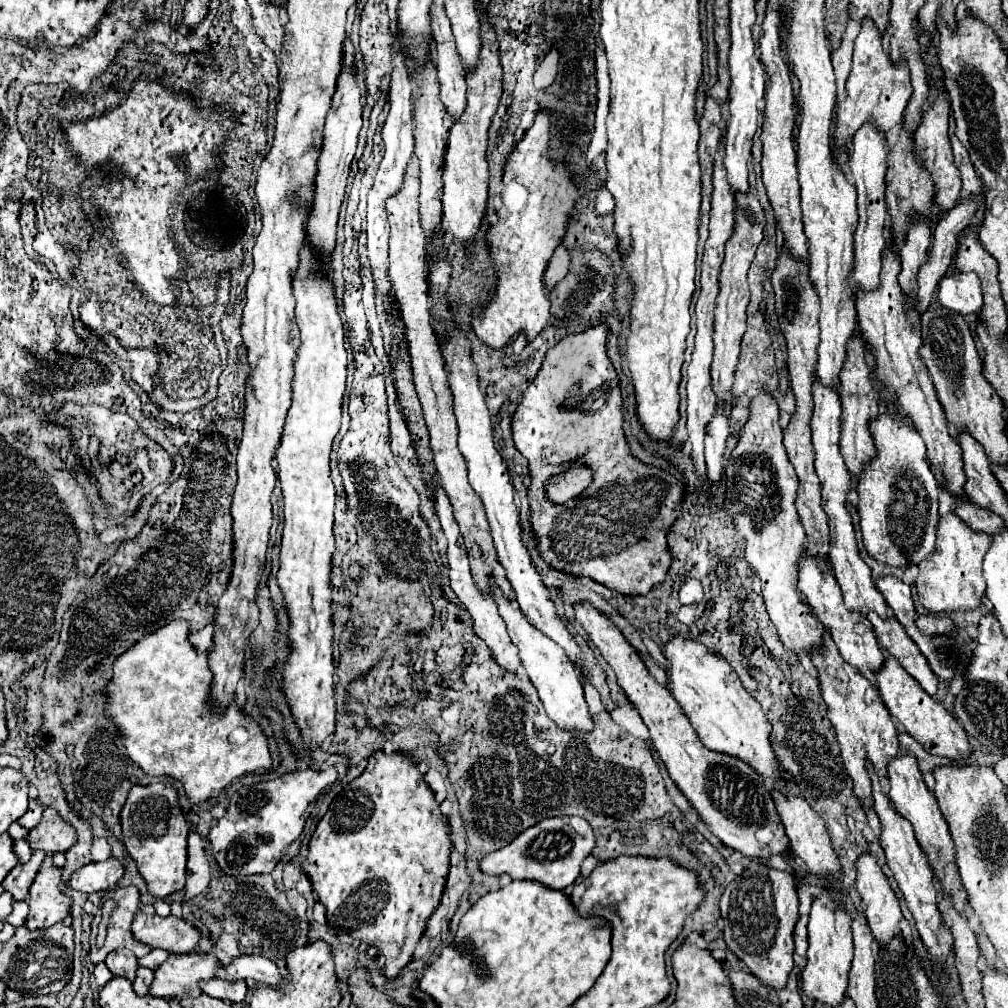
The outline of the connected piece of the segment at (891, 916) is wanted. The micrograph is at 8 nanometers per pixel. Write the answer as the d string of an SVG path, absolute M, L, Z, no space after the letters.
M863 852L857 858L857 890L865 902L865 916L873 936L887 944L901 932L901 908L873 852Z

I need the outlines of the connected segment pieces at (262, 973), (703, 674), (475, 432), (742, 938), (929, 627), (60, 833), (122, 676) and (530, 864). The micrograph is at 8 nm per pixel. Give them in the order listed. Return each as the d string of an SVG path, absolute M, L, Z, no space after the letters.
M239 956L229 966L225 966L227 980L257 980L267 986L281 986L285 980L281 978L275 962L263 956Z
M679 634L663 644L663 656L669 664L669 692L681 706L683 714L689 718L691 726L697 730L701 742L715 752L727 752L745 760L763 778L777 778L777 770L781 770L781 766L777 764L769 744L771 724L767 722L761 706L741 686L729 662L711 652L705 644Z
M439 318L439 324L443 326L443 332L439 334L439 340L441 340L439 348L441 348L443 360L445 360L445 370L449 374L449 386L451 386L453 398L455 398L455 416L459 422L459 450L465 456L467 466L469 466L469 482L485 504L487 520L491 524L491 536L493 536L493 542L497 548L497 560L501 562L501 566L507 572L507 578L515 590L517 602L519 602L523 614L527 616L527 620L533 626L537 626L543 634L553 638L565 650L567 658L571 662L575 662L579 670L583 670L585 662L581 658L581 650L575 644L575 640L571 638L571 634L567 632L565 624L559 620L555 604L549 598L549 588L543 584L539 572L535 570L535 566L531 562L527 546L521 542L519 508L513 498L513 486L511 486L507 466L503 464L503 458L493 444L493 426L491 426L485 394L481 394L481 388L479 388L477 366L473 366L473 360L471 360L471 342L465 336L465 332L459 328L455 318L451 320L451 324L441 322L441 318Z
M759 864L759 872L753 876L739 876L727 884L721 896L721 916L725 920L723 938L727 946L739 956L739 960L755 974L765 986L779 990L787 984L789 972L793 970L793 928L799 918L799 898L795 878L787 872L765 868Z
M923 614L917 618L917 626L925 634L941 634L953 628L953 620L947 614Z
M53 808L43 810L41 822L29 830L29 844L33 850L45 850L45 852L67 852L77 842L77 832L69 822L61 820L61 816Z
M173 620L157 632L147 634L129 652L121 654L113 664L113 680L107 688L107 714L113 716L115 724L121 728L131 760L149 776L167 774L181 780L189 800L197 804L221 792L231 780L247 772L261 768L269 770L271 752L263 728L251 714L237 706L237 700L233 700L225 710L213 706L209 696L209 686L213 682L213 672L207 666L209 652L197 652L189 640L189 634L191 632L187 620Z
M559 816L541 820L537 826L527 828L505 848L487 854L479 866L485 874L495 876L509 874L515 880L539 880L549 888L563 890L579 878L581 864L593 852L593 848L595 848L595 832L585 818Z

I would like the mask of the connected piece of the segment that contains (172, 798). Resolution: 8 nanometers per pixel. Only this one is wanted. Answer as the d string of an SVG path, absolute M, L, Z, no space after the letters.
M155 782L147 786L133 786L121 810L123 844L133 856L139 874L145 878L153 896L165 898L185 886L187 876L187 822L179 806L177 790L169 784Z

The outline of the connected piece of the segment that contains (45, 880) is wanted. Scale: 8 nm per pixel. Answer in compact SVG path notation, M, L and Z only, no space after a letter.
M45 864L39 868L39 874L29 890L29 916L27 928L41 930L49 928L57 922L63 922L65 916L71 912L71 898L59 890L61 884L61 870L57 866Z

